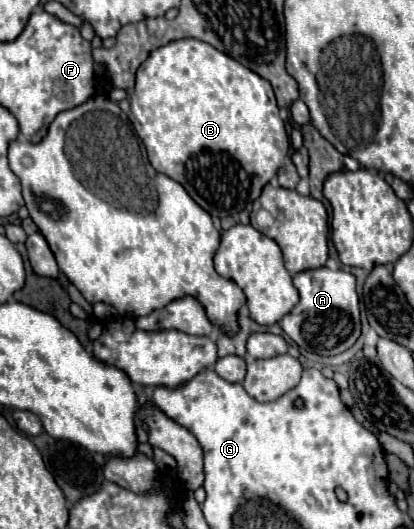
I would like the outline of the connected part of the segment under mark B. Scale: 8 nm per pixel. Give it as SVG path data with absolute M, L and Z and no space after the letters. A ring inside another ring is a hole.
M196 38L174 40L156 48L140 64L129 102L130 120L148 150L150 164L156 172L180 182L194 202L212 218L226 218L242 212L260 196L262 186L276 176L290 154L289 135L278 114L270 82Z

